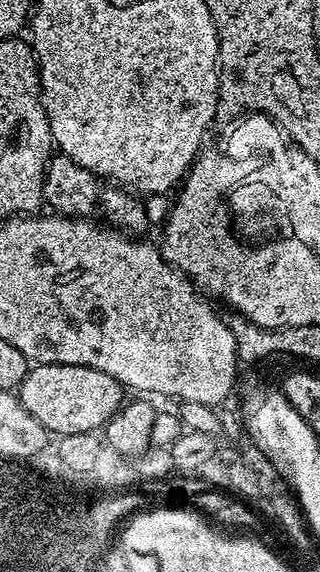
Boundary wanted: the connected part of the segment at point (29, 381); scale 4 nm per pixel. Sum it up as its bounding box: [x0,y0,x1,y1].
[19,364,123,436]

